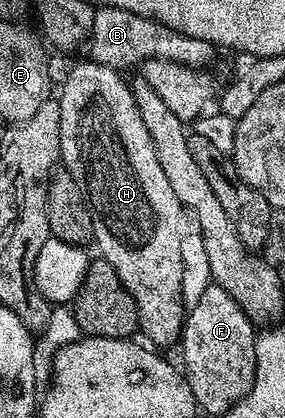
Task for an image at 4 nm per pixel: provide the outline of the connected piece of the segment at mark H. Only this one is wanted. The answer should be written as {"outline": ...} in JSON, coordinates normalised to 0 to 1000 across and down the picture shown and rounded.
{"outline":[[[295,141],[225,189],[221,225],[204,225],[200,239],[214,256],[214,395],[270,428],[270,447],[284,447],[319,500],[330,584],[347,584],[358,622],[389,632],[453,706],[467,706],[488,746],[488,787],[533,816],[519,818],[544,830],[600,825],[611,816],[618,823],[642,804],[649,766],[635,706],[635,533],[649,502],[621,467],[607,467],[579,409],[565,409],[551,361],[537,361],[537,333],[495,287],[449,187],[414,165]]]}

